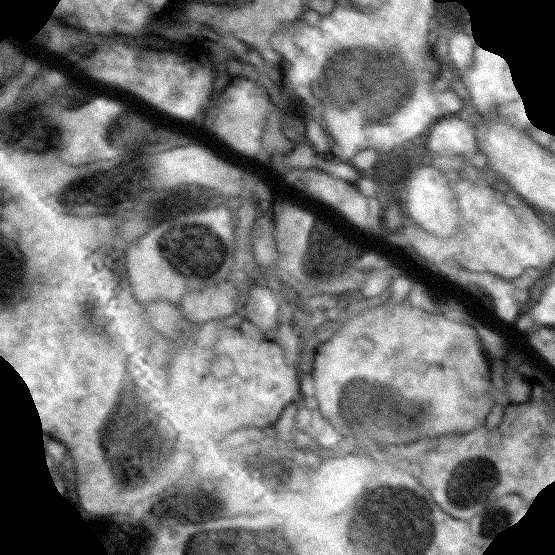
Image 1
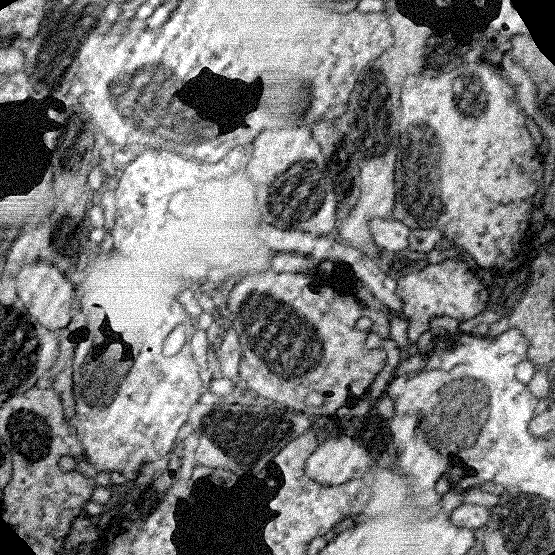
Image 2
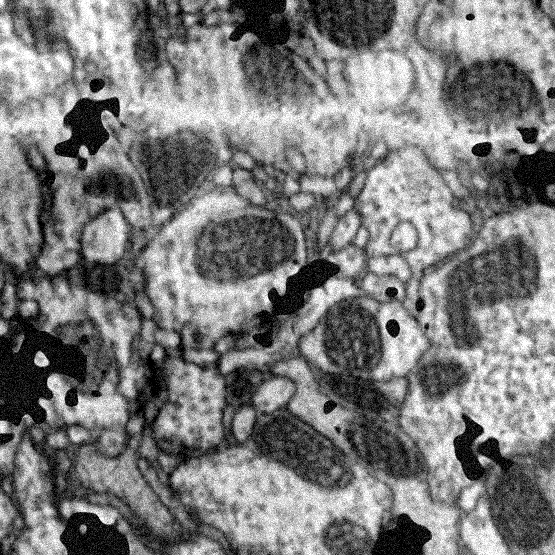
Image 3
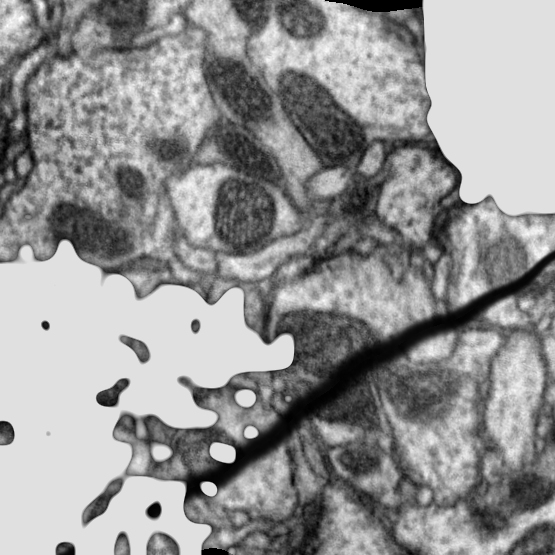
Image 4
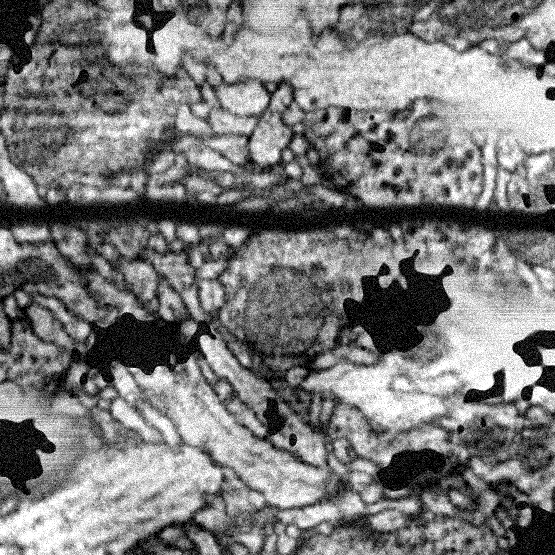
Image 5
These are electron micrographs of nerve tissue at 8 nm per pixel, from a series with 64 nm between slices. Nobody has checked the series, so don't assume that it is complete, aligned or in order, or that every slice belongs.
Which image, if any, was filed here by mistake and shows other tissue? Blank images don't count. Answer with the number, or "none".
5

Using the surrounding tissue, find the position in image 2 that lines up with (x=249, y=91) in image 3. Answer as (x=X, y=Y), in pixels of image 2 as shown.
(x=124, y=392)

